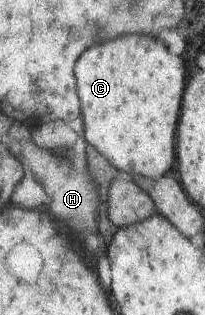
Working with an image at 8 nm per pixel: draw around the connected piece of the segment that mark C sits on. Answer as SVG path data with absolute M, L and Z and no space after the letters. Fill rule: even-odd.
M132 33L108 39L100 45L88 47L74 65L80 117L88 146L96 149L120 174L127 177L140 175L156 179L172 167L175 156L175 131L186 70L178 55L168 53L164 43L148 34Z

